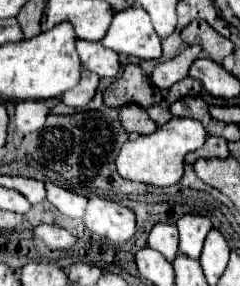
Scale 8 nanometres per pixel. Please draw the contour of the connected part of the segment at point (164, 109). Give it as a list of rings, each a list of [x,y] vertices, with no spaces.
[[[163,100],[163,102],[159,102],[159,104],[155,104],[155,106],[151,106],[151,108],[147,108],[147,114],[149,114],[149,118],[151,118],[157,126],[163,126],[165,122],[169,122],[169,120],[171,120],[169,106],[167,106],[167,102],[165,102],[165,100]]]

